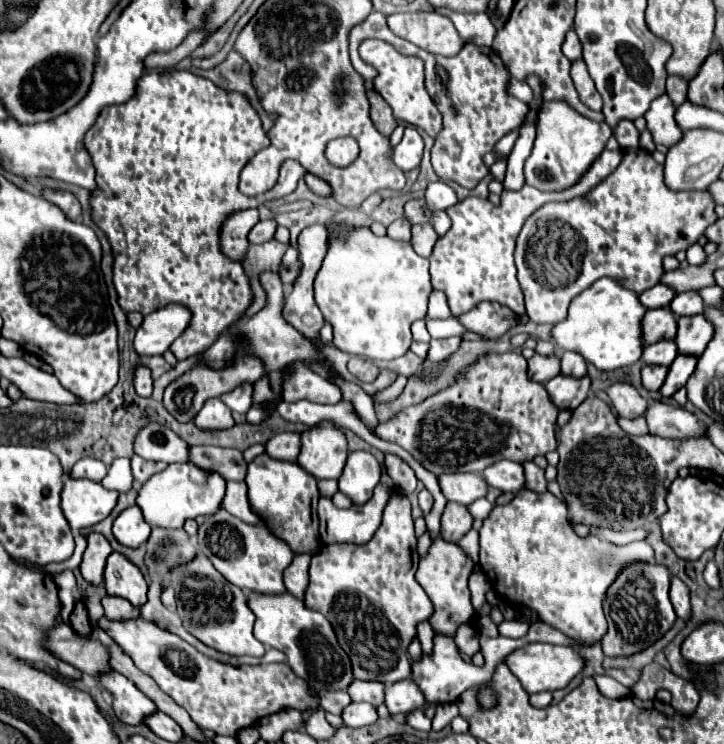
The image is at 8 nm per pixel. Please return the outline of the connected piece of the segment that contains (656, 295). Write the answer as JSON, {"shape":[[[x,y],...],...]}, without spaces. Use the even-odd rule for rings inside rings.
{"shape":[[[656,284],[640,294],[640,304],[648,310],[652,308],[666,308],[676,294],[670,288],[664,288],[664,284]]]}

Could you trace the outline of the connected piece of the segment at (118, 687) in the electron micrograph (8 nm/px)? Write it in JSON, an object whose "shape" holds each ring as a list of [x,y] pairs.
{"shape":[[[100,672],[98,674],[98,682],[102,688],[106,688],[114,702],[114,714],[130,726],[136,726],[144,720],[144,716],[148,716],[152,710],[156,712],[156,704],[152,704],[152,700],[148,696],[144,696],[126,676],[118,674],[118,672]]]}

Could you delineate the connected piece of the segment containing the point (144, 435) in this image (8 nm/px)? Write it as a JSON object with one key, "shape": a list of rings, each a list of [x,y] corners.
{"shape":[[[148,424],[138,432],[134,450],[144,460],[162,460],[166,464],[188,462],[188,444],[160,424]]]}

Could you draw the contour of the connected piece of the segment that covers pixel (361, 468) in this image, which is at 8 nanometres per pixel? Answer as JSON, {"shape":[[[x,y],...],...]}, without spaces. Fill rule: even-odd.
{"shape":[[[356,450],[348,454],[338,486],[340,492],[350,496],[354,504],[364,504],[370,500],[372,490],[380,482],[380,476],[382,476],[380,462],[370,452]]]}

